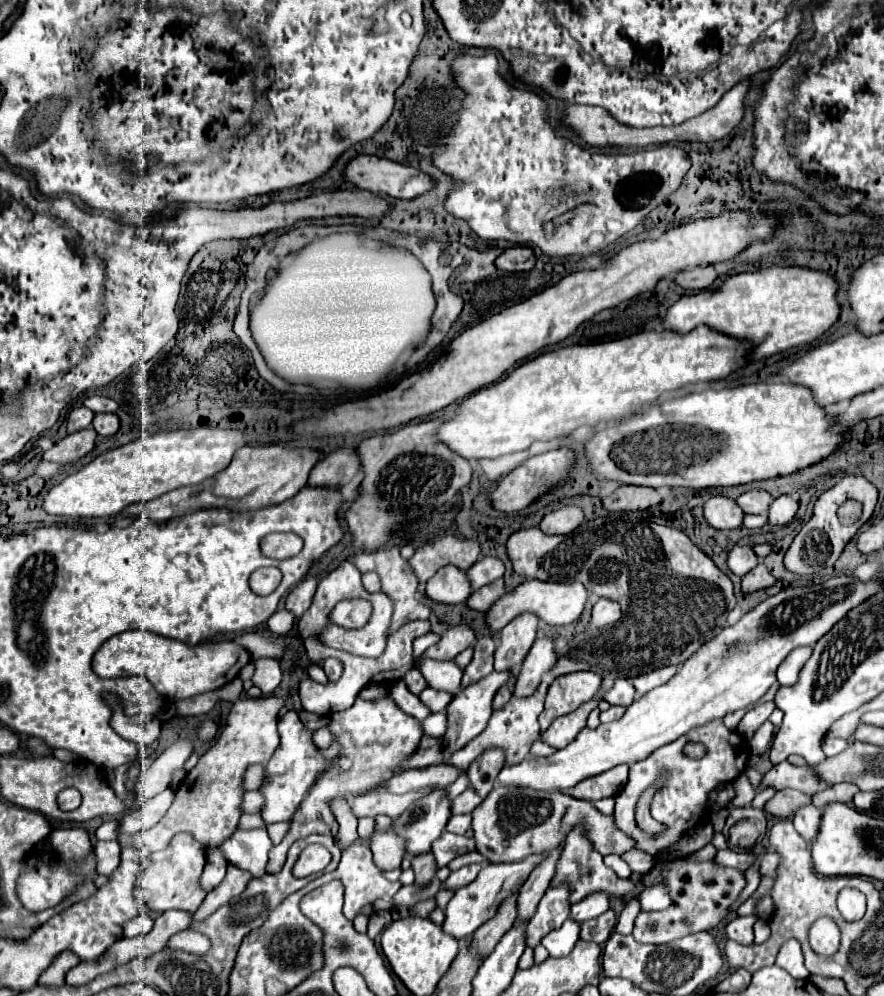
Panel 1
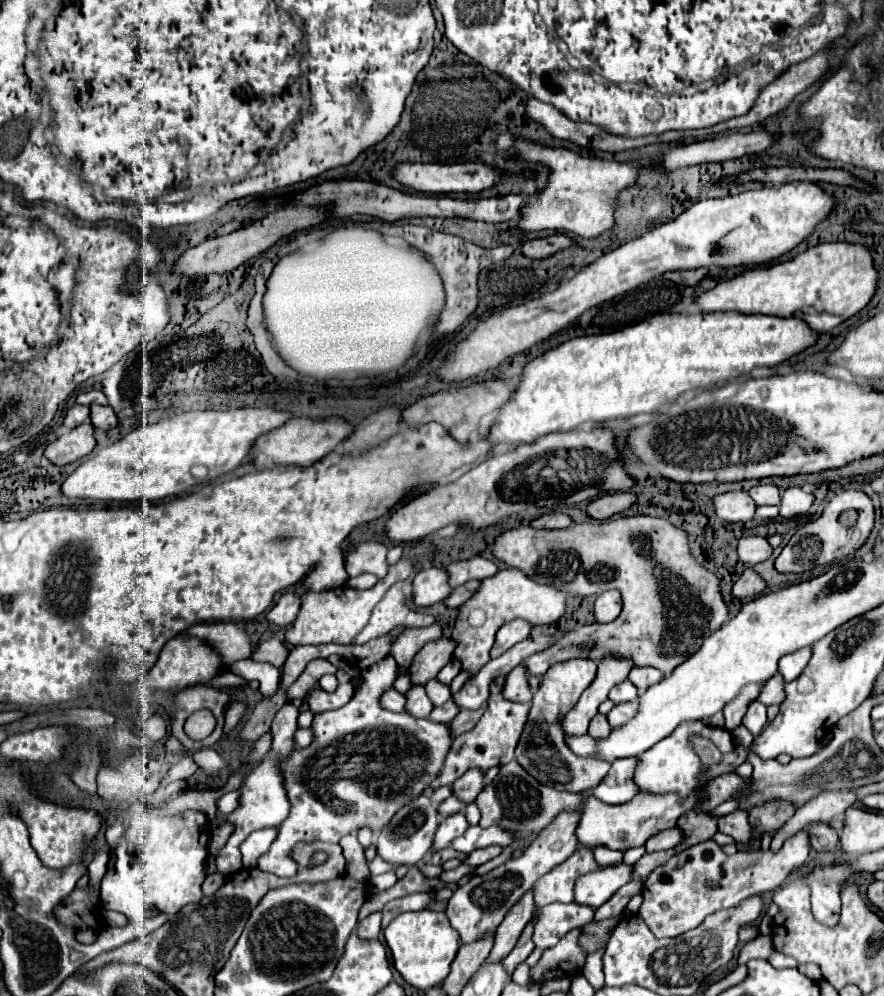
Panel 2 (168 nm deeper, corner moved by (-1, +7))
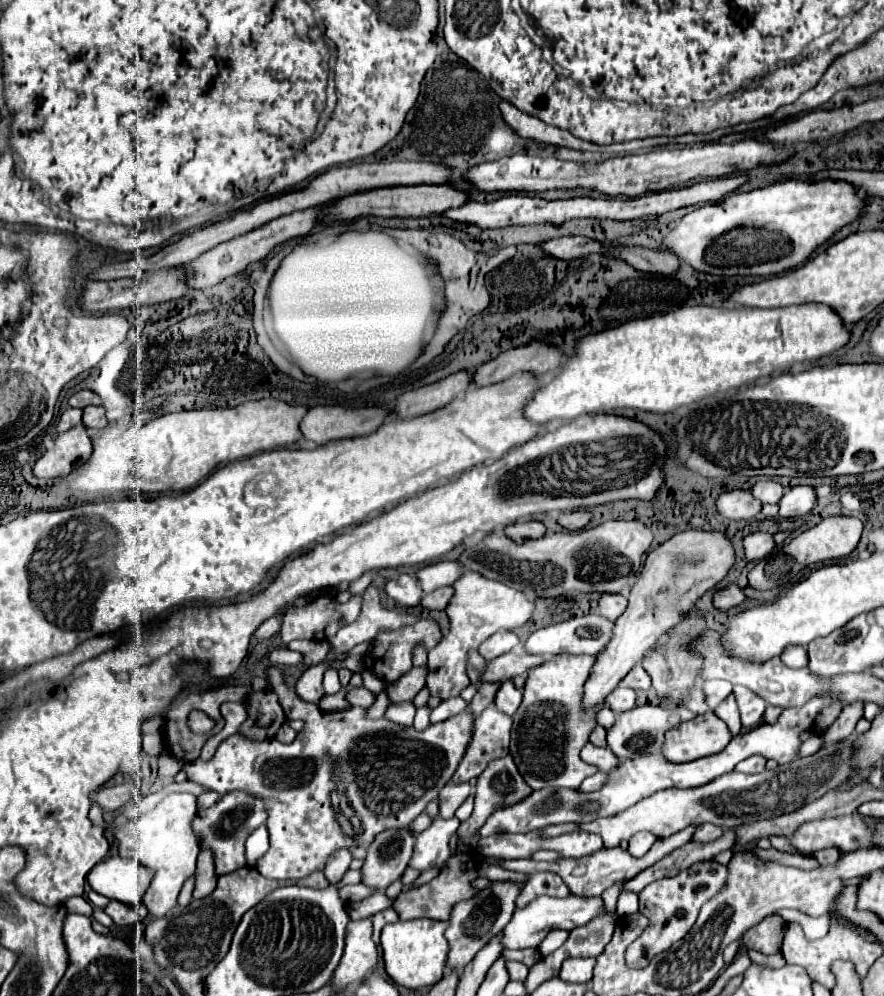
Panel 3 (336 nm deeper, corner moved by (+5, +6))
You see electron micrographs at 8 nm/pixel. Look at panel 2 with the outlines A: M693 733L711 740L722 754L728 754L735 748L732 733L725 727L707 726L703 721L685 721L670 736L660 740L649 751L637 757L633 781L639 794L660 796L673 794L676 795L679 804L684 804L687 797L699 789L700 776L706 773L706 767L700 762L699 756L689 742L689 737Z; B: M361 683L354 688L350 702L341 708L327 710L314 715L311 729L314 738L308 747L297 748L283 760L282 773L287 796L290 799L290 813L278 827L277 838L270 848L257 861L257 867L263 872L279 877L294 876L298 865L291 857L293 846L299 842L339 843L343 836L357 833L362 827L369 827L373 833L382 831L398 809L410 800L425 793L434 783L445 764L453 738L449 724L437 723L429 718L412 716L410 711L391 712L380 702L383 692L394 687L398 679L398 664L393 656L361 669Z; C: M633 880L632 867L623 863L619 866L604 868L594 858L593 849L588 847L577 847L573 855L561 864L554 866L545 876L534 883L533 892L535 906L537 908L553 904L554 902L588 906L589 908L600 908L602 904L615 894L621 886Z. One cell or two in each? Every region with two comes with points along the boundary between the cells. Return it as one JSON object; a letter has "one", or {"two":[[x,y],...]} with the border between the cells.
{"A":"one","B":"one","C":{"two":[[602,866],[597,871],[591,871],[582,875],[575,882],[573,901]]}}

